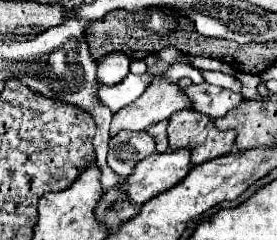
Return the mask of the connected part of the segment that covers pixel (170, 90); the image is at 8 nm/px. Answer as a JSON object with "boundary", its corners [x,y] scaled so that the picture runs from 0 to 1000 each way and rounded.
{"boundary":[[[556,308],[542,358],[520,375],[520,392],[484,417],[469,442],[426,458],[412,475],[397,558],[419,558],[426,542],[469,533],[469,542],[527,542],[542,517],[606,500],[643,458],[686,458],[686,408],[671,383],[606,325]]]}

